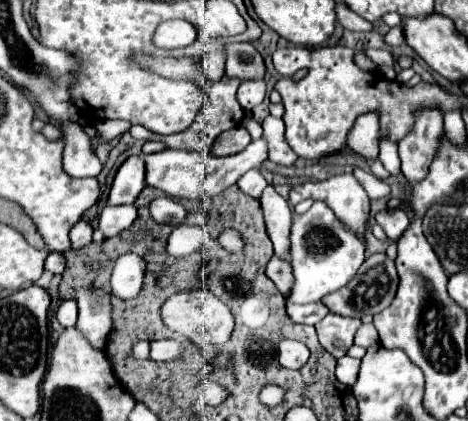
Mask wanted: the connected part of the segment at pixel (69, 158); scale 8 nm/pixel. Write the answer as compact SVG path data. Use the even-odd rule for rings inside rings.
M62 124L62 138L64 138L64 172L72 178L98 176L102 164L92 152L90 140L84 134L82 126Z

